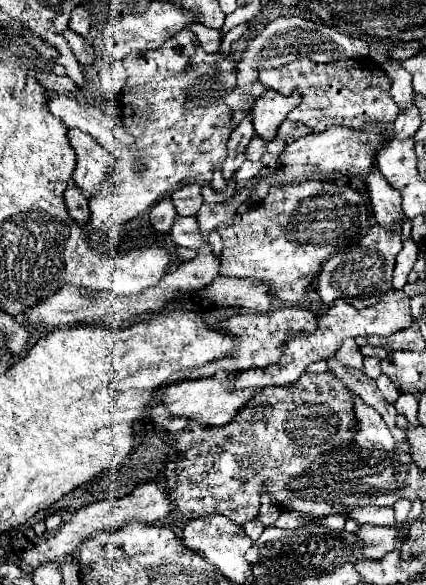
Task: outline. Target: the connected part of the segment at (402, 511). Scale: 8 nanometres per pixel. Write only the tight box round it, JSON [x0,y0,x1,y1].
[394,499,410,531]

